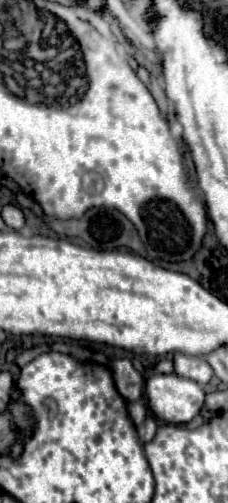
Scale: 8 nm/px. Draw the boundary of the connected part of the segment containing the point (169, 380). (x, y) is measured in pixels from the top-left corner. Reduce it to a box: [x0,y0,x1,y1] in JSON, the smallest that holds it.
[144,374,204,424]

